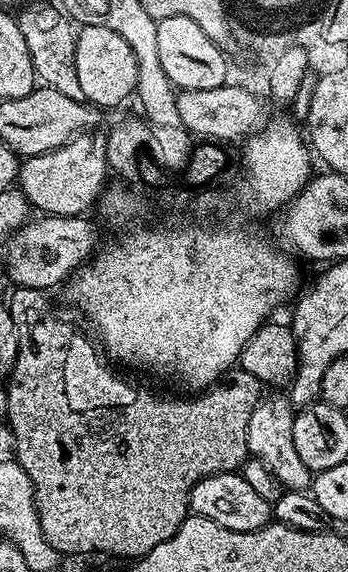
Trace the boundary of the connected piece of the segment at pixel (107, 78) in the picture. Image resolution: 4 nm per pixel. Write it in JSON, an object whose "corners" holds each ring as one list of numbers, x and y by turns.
{"corners":[[81,26,75,44,75,73,79,76,84,101,106,108,119,105,124,98,134,97,139,68,130,44,119,33,108,28]]}

